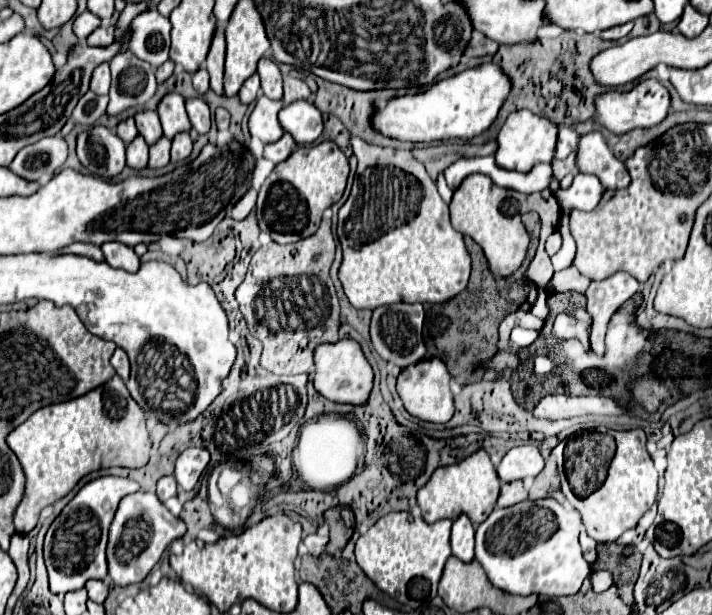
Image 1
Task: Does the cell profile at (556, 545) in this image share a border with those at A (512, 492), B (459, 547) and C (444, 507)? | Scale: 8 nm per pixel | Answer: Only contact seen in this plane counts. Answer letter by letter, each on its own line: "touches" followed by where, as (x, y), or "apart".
A: touches (511, 505)
B: touches (474, 542)
C: touches (487, 516)

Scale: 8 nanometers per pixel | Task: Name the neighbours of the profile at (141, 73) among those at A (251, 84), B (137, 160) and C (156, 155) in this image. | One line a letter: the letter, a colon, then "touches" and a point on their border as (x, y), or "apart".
A: apart
B: apart
C: apart

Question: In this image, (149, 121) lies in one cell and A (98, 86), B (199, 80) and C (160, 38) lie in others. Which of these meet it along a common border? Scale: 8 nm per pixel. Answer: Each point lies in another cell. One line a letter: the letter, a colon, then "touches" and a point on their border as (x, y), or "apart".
A: apart
B: apart
C: apart

